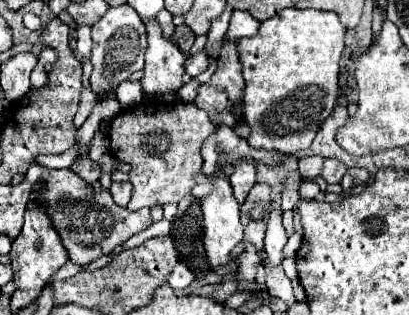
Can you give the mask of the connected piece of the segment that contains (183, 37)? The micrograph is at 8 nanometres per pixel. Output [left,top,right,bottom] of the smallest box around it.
[173,25,195,55]

